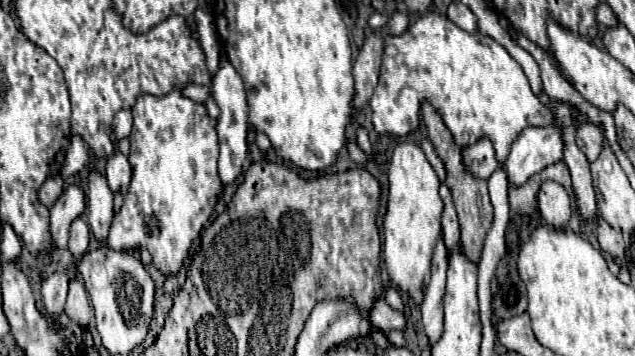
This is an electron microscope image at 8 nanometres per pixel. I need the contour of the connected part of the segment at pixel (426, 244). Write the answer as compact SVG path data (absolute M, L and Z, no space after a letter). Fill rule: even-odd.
M399 142L393 150L389 166L389 202L383 222L383 260L393 284L407 292L417 304L421 304L427 280L431 276L431 252L441 234L441 210L443 202L439 200L439 180L423 150L413 142Z

